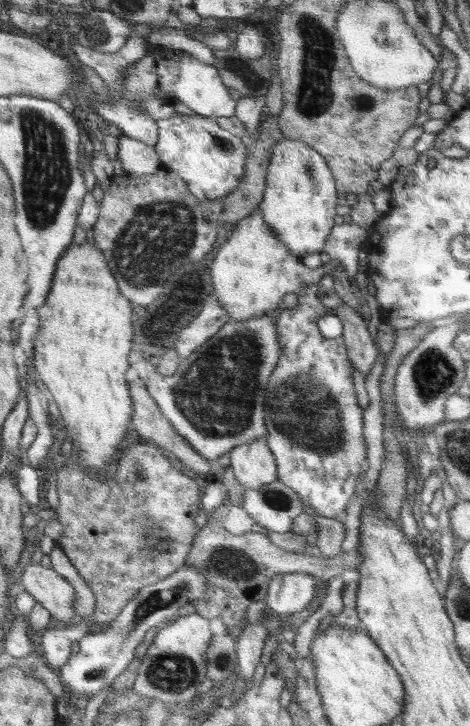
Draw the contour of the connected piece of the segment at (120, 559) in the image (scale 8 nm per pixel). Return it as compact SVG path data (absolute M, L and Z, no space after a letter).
M134 442L127 446L114 478L91 472L76 457L62 463L57 478L59 506L55 509L63 532L56 546L64 551L70 563L85 580L95 596L94 622L109 625L118 613L140 592L141 588L169 577L185 565L196 533L195 523L202 490L191 477L182 477L176 461L150 442Z

